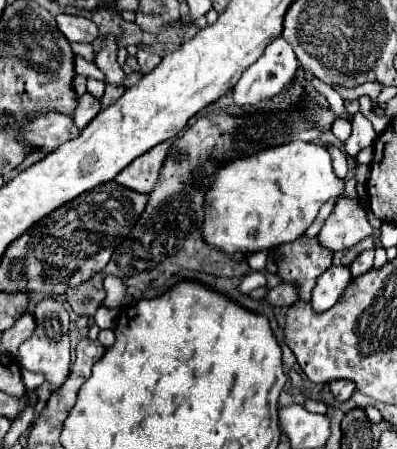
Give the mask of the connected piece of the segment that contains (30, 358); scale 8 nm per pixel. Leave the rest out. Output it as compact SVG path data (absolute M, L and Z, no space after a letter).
M44 298L42 302L38 302L36 306L36 332L28 338L28 342L24 342L20 346L18 352L18 364L22 370L30 370L36 374L42 374L46 378L46 382L50 382L54 386L54 392L58 392L64 382L68 380L70 374L70 338L68 338L68 312L64 308L62 302L58 302L56 298Z

